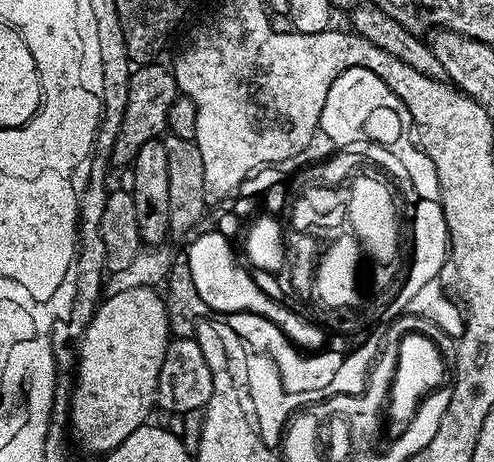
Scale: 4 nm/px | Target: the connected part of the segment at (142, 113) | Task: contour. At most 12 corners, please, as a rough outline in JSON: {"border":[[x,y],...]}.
{"border":[[141,64],[110,158],[131,166],[167,130],[178,90],[171,68]]}

